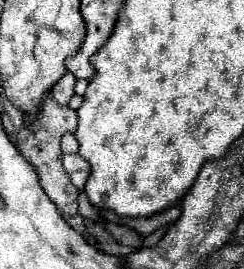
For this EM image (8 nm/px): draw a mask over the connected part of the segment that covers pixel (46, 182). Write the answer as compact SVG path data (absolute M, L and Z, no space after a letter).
M49 92L49 94L45 94L45 98L39 106L37 118L23 124L23 128L17 134L17 148L19 148L21 156L35 168L45 194L57 204L59 212L65 218L77 214L77 188L71 184L69 176L65 174L65 170L61 166L61 156L63 154L61 154L61 148L59 148L59 142L61 142L63 134L75 132L75 130L77 130L77 112L71 110L69 106L57 104L53 100L51 92Z

